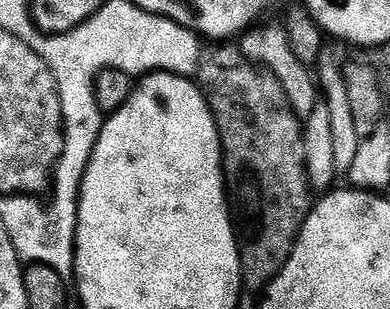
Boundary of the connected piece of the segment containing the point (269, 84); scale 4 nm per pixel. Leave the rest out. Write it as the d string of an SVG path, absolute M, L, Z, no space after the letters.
M217 43L212 46L214 49L206 48L201 55L201 66L197 69L195 78L201 87L202 93L205 94L205 101L209 104L209 110L213 112L213 118L217 124L217 134L221 140L221 151L223 154L223 168L225 171L225 183L228 186L227 196L232 212L235 214L235 232L237 234L237 244L241 250L241 279L246 286L249 285L258 291L264 290L279 275L279 271L287 263L291 251L301 234L301 228L309 213L315 204L315 193L309 184L309 176L305 168L307 167L307 155L305 154L305 127L302 118L297 116L297 112L291 107L287 99L287 91L275 79L275 75L268 69L260 68L249 61L241 54L240 48L233 43Z

